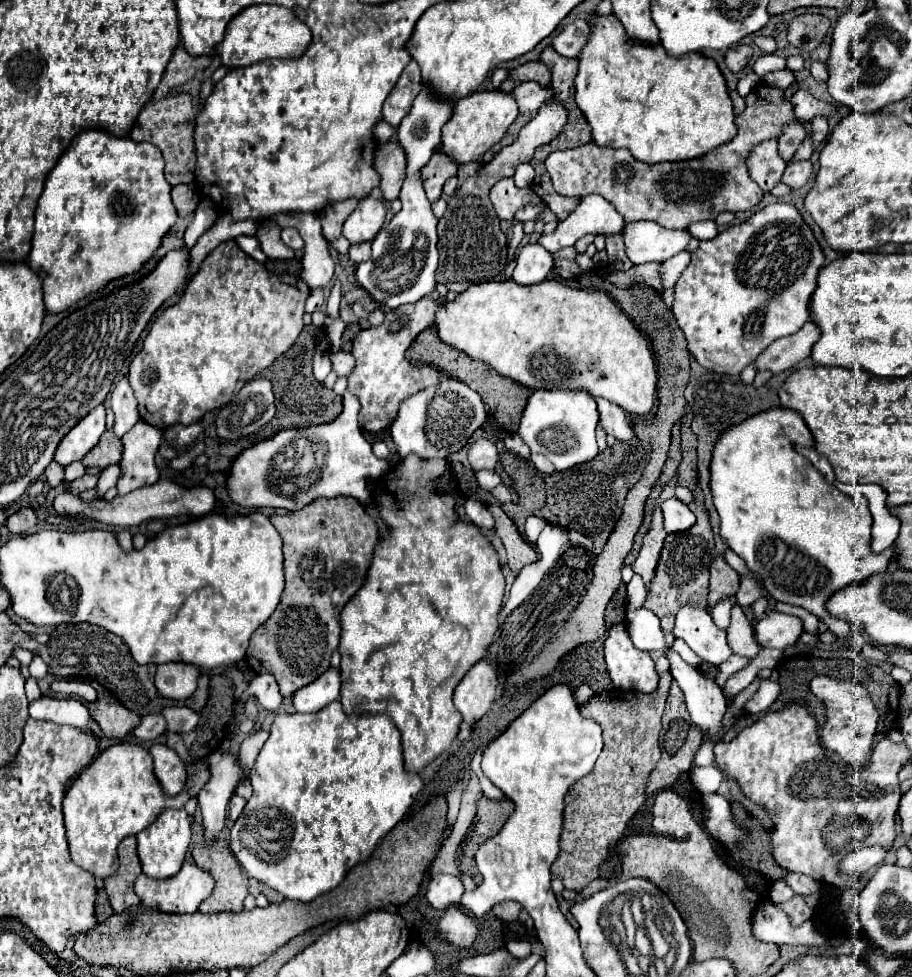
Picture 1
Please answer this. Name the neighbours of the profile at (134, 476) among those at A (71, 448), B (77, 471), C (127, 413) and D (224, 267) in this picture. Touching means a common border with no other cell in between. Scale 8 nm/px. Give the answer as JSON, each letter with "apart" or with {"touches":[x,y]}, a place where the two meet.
{"A":"apart","B":"apart","C":{"touches":[131,427]},"D":{"touches":[152,425]}}

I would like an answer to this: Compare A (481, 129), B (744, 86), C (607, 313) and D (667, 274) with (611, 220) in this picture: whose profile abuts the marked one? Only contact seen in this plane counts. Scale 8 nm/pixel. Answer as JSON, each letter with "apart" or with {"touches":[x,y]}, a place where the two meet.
{"A":"apart","B":"apart","C":"apart","D":"apart"}

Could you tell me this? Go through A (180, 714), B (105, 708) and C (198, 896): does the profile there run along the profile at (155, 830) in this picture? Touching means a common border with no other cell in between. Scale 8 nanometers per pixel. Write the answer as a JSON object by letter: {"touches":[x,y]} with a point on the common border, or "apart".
{"A":"apart","B":"apart","C":{"touches":[164,878]}}

